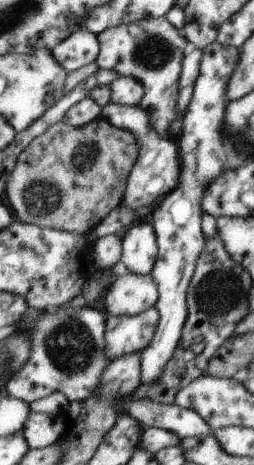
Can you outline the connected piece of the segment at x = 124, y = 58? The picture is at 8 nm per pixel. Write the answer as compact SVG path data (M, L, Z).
M165 16L109 27L97 34L100 46L96 63L98 68L112 71L118 76L133 77L143 85L143 97L137 103L147 113L146 125L157 135L169 136L169 127L179 117L177 93L183 57L190 44L182 31L176 29Z

